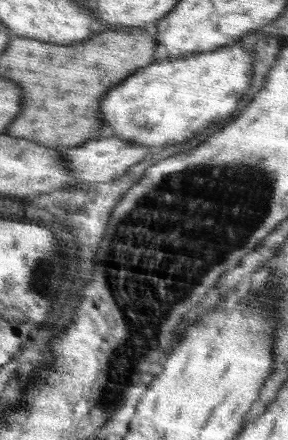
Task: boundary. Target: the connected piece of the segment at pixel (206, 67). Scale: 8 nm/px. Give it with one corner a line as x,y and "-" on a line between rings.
238,40
214,52
192,53
191,56
180,57
177,60
167,58
161,62
152,63
151,66
138,70
120,85
113,87
104,98
104,102
100,102
103,132
107,136
116,135
138,145
162,146
164,143
186,142
192,136
198,136
202,128
208,128
233,114
238,101
251,86
254,57
255,50
252,46
246,48

